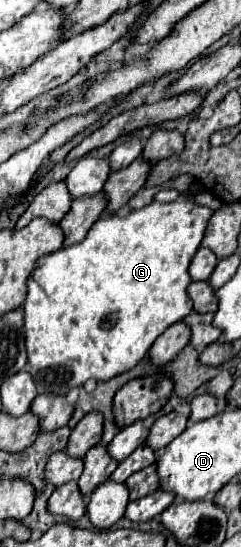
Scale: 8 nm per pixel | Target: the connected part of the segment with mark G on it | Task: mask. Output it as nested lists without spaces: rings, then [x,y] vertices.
[[[185,191],[181,193],[175,201],[171,203],[149,203],[145,205],[143,209],[137,209],[137,211],[129,211],[125,215],[107,215],[103,213],[95,225],[89,229],[87,237],[73,245],[73,247],[63,247],[51,255],[43,255],[37,263],[35,263],[35,269],[27,281],[27,299],[25,299],[25,347],[27,347],[27,355],[29,355],[29,373],[33,375],[35,383],[37,383],[37,389],[39,393],[55,393],[55,395],[65,395],[69,389],[73,387],[81,387],[87,379],[97,379],[97,381],[107,381],[123,371],[129,371],[131,367],[135,367],[149,351],[149,347],[153,345],[153,341],[173,323],[177,321],[183,321],[191,311],[193,311],[193,303],[187,295],[187,287],[191,283],[191,277],[189,277],[189,263],[195,255],[195,251],[199,249],[201,245],[201,239],[203,239],[203,233],[205,233],[205,227],[207,227],[207,221],[211,217],[211,209],[207,209],[205,206],[197,205],[193,199],[191,199],[191,191]]]

